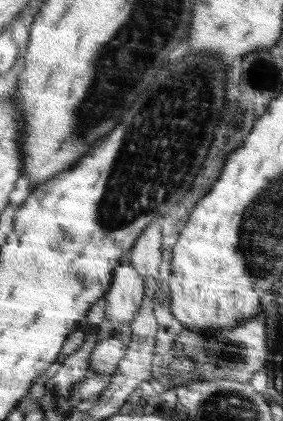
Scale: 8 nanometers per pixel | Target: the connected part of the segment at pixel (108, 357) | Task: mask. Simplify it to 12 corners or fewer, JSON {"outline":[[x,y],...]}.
{"outline":[[117,336],[96,342],[94,375],[114,374],[126,353]]}

